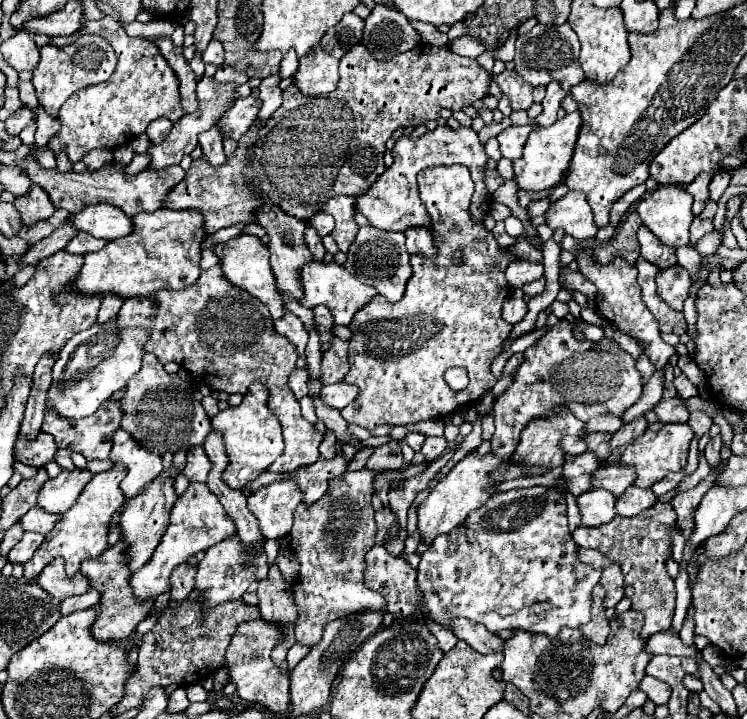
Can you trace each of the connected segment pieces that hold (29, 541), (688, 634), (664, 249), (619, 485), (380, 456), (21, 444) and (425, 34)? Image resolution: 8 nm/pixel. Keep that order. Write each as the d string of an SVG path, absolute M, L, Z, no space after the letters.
M24 532L22 540L10 550L8 558L10 562L18 562L18 564L26 564L28 558L32 558L32 554L38 550L38 546L44 542L42 534L36 532Z
M692 606L688 608L684 626L682 626L682 630L680 630L680 638L682 638L686 644L694 646L694 642L692 642L692 638L694 638L694 608L692 608Z
M646 226L638 230L638 242L642 248L642 256L660 270L670 268L677 263L676 249L662 244Z
M612 464L612 466L602 466L596 470L594 486L608 488L608 490L612 490L614 496L622 496L626 492L626 488L630 488L634 484L634 480L636 480L636 470L632 466Z
M391 441L391 443L376 447L367 461L366 468L378 471L399 470L402 468L405 460L396 444L397 442Z
M40 432L34 440L24 440L24 436L18 436L14 444L14 458L16 462L22 462L26 466L44 466L50 462L56 454L56 444L52 444L52 436L46 436Z
M410 21L410 23L420 33L423 43L438 47L447 45L447 34L441 33L435 26L432 26L432 24L420 21Z

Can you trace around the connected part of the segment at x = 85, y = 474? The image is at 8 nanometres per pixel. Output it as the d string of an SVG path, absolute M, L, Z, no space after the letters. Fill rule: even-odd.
M62 470L56 478L48 478L38 492L38 506L52 514L64 514L76 504L84 486L92 480L90 470Z

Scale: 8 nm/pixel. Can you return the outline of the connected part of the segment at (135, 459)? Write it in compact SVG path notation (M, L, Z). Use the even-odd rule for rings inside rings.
M118 430L114 434L114 446L110 460L124 462L128 466L128 474L122 480L122 492L126 498L136 496L152 478L162 472L162 456L152 454L138 440L134 440L126 430Z

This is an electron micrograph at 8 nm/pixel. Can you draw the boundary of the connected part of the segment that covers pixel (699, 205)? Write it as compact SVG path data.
M702 172L700 176L696 176L696 180L694 180L692 184L688 184L688 186L686 186L686 190L694 196L694 206L692 206L694 216L698 216L698 214L704 210L706 200L710 200L708 184L710 184L712 176L714 176L714 174L710 174L710 172Z

